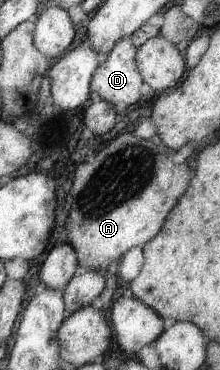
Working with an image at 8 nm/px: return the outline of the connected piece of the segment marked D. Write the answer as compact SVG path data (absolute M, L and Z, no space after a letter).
M150 24L143 25L137 33L131 37L122 38L121 41L114 46L110 53L106 54L102 62L102 66L98 66L93 79L93 92L97 99L110 102L112 105L124 104L124 106L132 106L140 100L140 86L142 86L141 72L138 72L136 55L137 49L143 46L150 38L159 36L159 29Z

